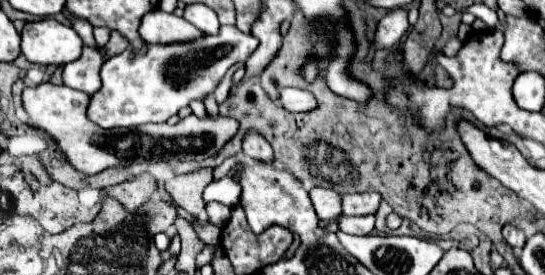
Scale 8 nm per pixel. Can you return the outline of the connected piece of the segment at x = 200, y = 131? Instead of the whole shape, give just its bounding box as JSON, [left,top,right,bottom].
[23,83,239,175]

